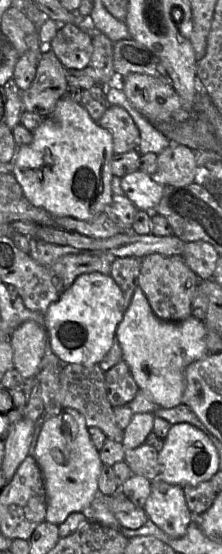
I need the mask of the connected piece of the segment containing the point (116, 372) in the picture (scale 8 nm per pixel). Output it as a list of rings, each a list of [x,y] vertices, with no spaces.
[[[123,359],[104,373],[107,398],[112,407],[130,402],[139,388]]]

